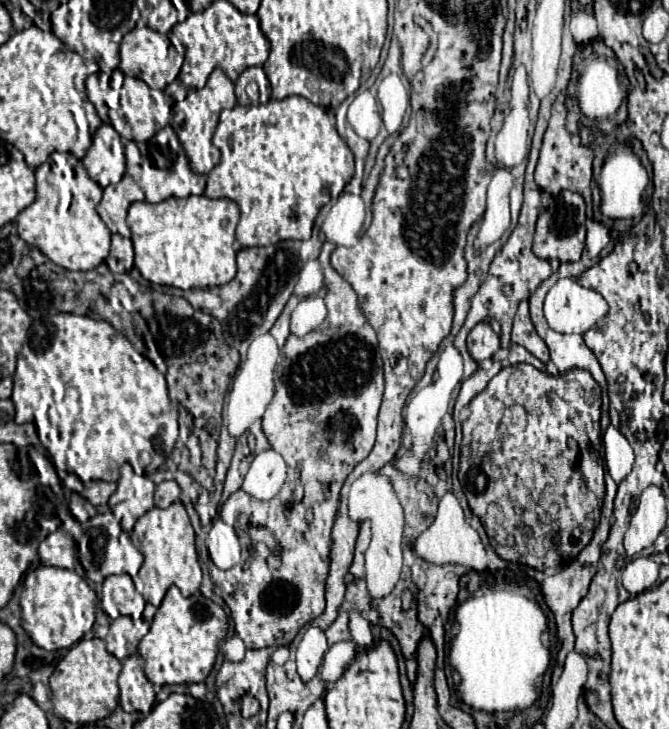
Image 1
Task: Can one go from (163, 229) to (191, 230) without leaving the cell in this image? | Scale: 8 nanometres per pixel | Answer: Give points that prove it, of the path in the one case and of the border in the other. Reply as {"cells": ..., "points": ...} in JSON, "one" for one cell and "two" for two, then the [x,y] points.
{"cells":"one","points":[[177,233]]}

